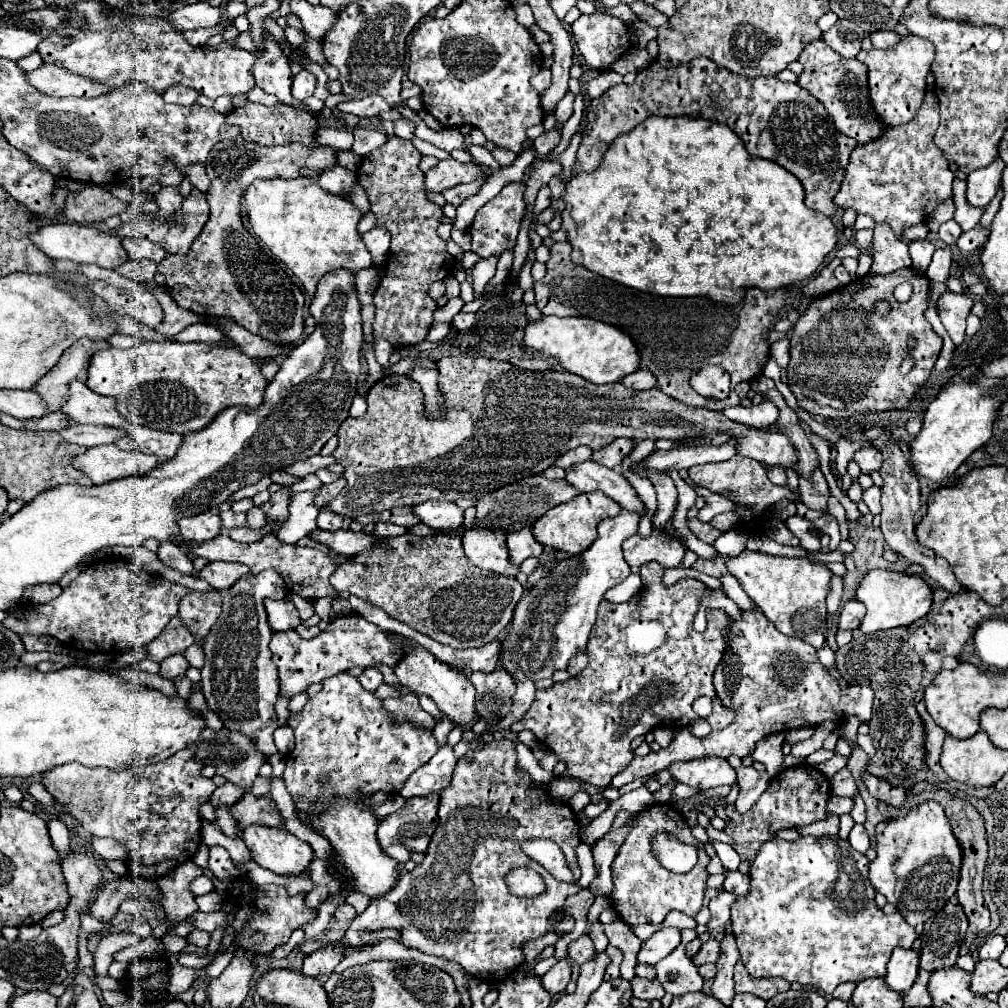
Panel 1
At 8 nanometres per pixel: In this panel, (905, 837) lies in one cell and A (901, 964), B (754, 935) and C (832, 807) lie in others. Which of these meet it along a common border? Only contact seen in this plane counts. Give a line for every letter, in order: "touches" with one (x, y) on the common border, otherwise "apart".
A: apart
B: touches (869, 879)
C: apart

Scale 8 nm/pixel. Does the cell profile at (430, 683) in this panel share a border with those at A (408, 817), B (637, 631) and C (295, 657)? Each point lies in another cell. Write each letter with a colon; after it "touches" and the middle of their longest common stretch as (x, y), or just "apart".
A: apart
B: apart
C: touches (402, 649)

